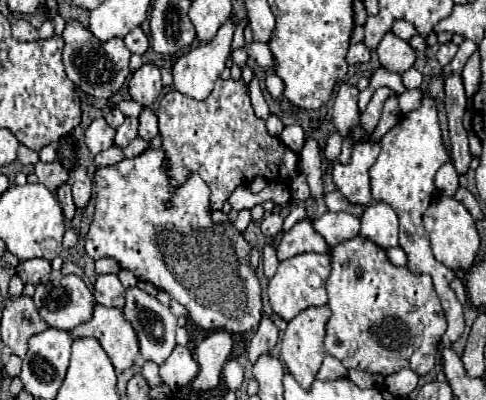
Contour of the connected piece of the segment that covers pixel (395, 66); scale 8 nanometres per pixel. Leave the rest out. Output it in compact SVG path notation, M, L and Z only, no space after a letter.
M387 32L385 38L381 40L377 54L381 66L387 68L389 72L405 74L415 64L415 50L409 46L409 42L397 38L391 32Z

